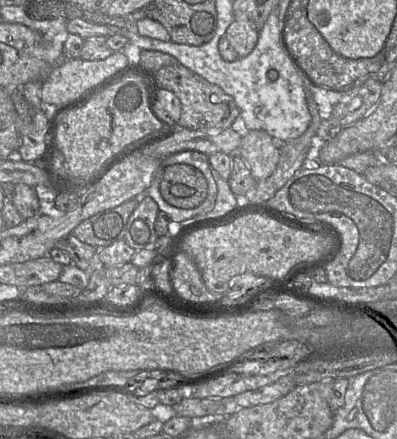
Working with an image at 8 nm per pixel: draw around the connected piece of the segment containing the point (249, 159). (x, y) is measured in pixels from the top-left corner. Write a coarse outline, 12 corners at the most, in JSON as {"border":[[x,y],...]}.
{"border":[[263,130],[242,138],[238,155],[256,181],[267,179],[280,144]]}

